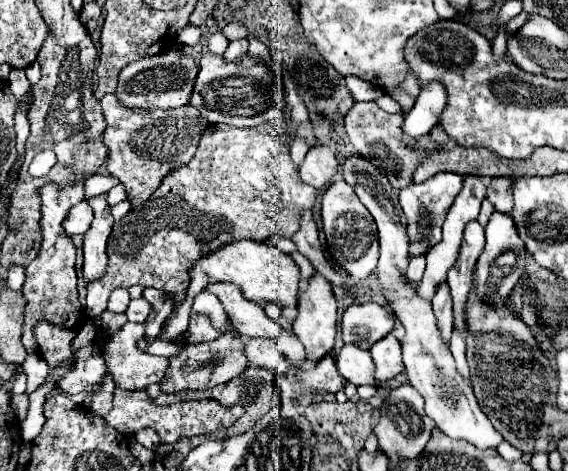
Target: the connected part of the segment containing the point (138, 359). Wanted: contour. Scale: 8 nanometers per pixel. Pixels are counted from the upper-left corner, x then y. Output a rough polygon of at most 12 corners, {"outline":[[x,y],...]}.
{"outline":[[126,322],[102,338],[118,388],[142,390],[162,380],[168,360],[138,350],[144,324]]}

